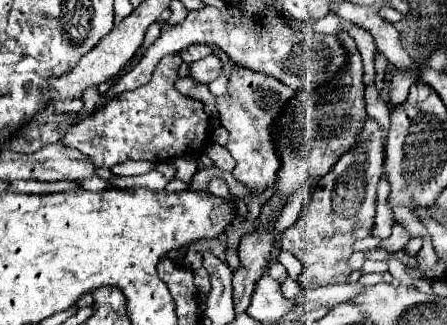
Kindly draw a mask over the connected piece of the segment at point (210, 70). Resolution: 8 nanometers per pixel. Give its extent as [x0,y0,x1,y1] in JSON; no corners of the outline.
[189,55,223,85]

